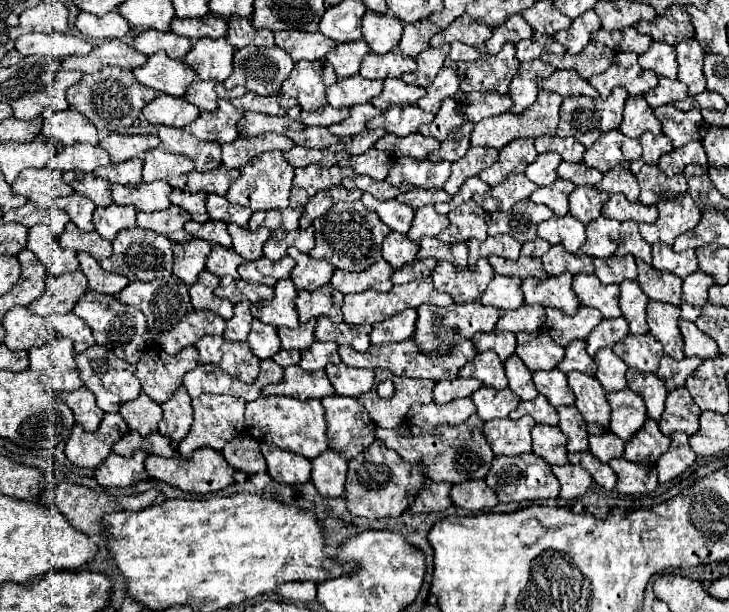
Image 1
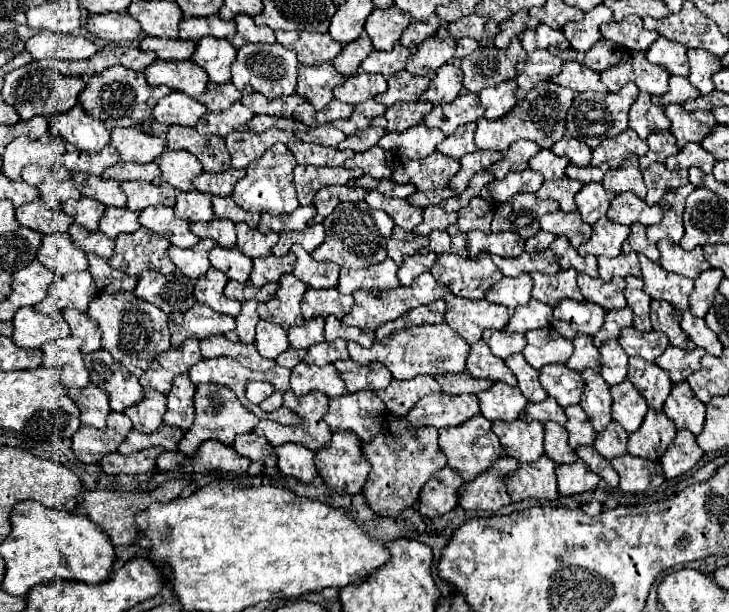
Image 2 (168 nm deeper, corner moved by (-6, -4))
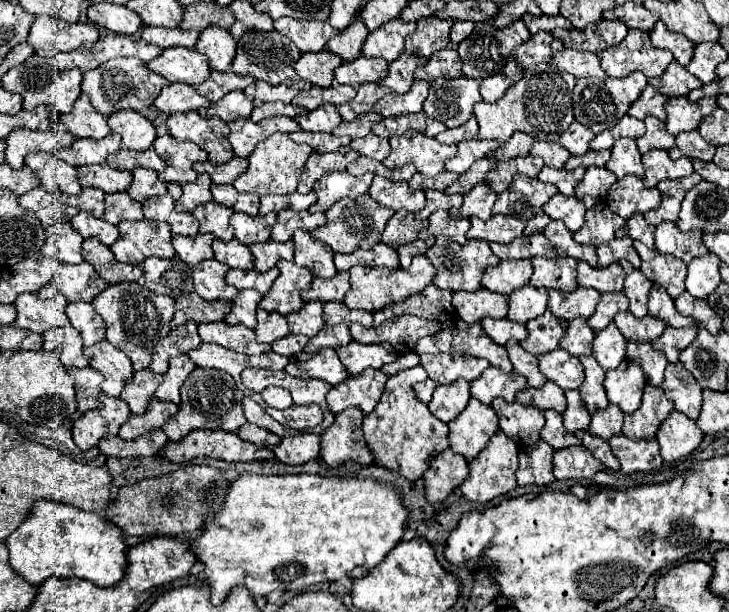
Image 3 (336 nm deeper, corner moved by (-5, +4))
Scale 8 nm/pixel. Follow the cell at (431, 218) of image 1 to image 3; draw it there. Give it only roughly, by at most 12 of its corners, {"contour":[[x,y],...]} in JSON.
{"contour":[[429,190],[427,204],[417,220],[427,220],[429,214],[451,208],[445,192]]}

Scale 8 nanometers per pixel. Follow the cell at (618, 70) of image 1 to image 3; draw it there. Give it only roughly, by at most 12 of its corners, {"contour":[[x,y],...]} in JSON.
{"contour":[[629,28],[599,58],[611,78],[641,70],[655,78],[673,62],[649,34]]}

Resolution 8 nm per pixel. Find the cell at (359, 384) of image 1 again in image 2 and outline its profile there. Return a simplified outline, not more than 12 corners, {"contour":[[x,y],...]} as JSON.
{"contour":[[354,360],[334,366],[346,392],[376,392],[392,374],[384,366],[360,366]]}

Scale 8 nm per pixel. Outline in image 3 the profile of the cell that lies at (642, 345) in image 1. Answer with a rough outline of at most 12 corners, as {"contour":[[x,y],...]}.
{"contour":[[615,314],[615,324],[631,342],[651,342],[665,330],[651,314]]}

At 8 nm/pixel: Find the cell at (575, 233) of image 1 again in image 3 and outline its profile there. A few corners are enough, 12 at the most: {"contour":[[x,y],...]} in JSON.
{"contour":[[557,192],[543,212],[577,232],[585,222],[585,206]]}

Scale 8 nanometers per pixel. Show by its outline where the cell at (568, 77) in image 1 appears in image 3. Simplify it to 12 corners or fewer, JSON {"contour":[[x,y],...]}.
{"contour":[[565,48],[555,56],[559,70],[575,78],[605,78],[599,56]]}

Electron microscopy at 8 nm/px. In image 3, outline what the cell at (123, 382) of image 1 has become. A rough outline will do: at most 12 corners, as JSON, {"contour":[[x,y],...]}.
{"contour":[[107,340],[83,352],[117,398],[133,374],[131,360]]}

